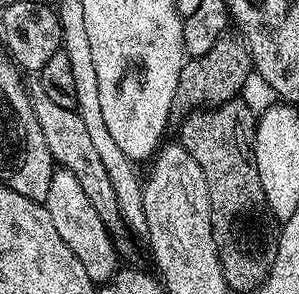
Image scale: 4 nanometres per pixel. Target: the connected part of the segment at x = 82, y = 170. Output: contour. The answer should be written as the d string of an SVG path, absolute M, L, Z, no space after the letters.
M32 81L27 84L28 96L34 109L34 117L38 117L38 125L42 129L42 138L46 140L46 149L50 149L53 164L70 169L74 177L82 184L83 191L94 205L98 212L98 217L106 225L108 232L112 234L112 244L116 247L117 256L124 261L132 261L136 255L137 240L130 234L127 225L123 221L122 213L119 211L118 201L115 200L114 188L110 183L109 174L106 173L105 166L102 165L101 158L98 157L97 150L94 149L93 141L89 138L85 122L76 109L66 108L53 102L39 81Z

